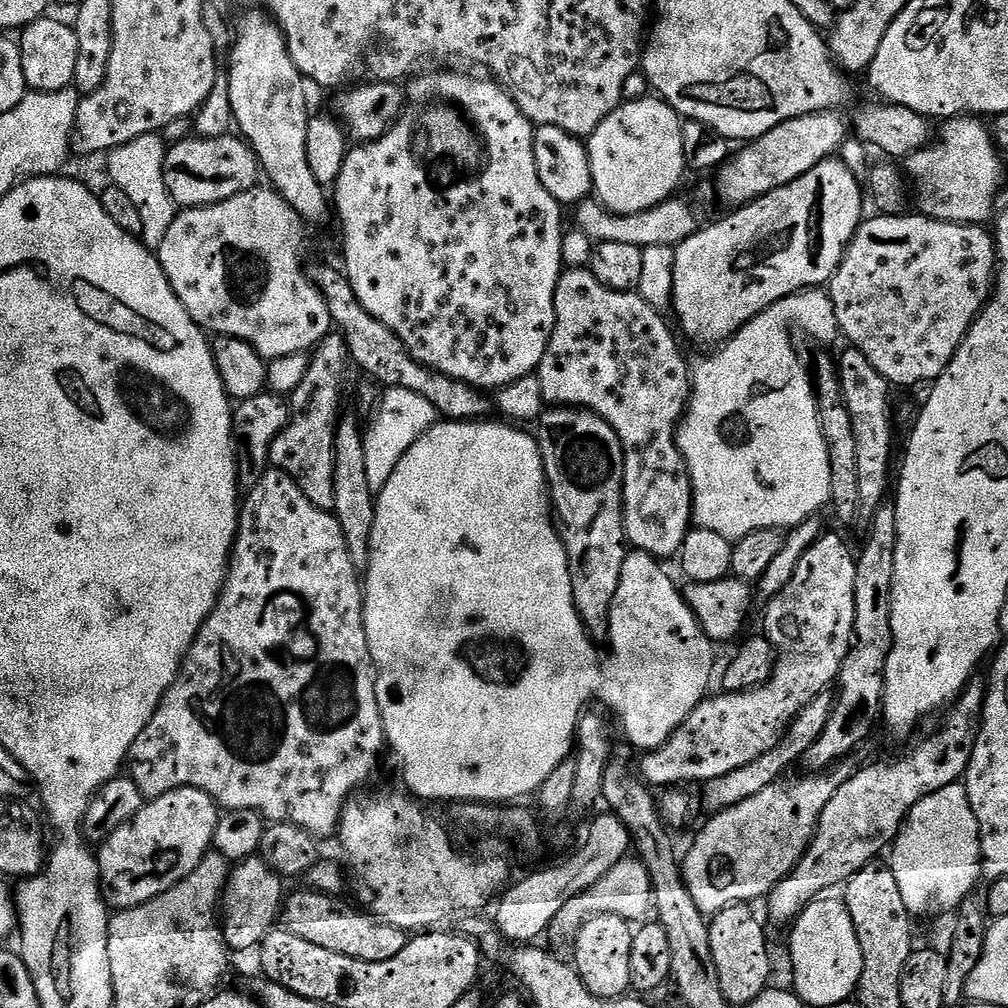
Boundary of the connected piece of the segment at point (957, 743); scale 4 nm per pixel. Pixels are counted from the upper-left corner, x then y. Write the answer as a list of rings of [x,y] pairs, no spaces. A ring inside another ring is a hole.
[[[983,679],[969,680],[955,704],[943,713],[944,721],[937,732],[922,737],[909,752],[902,753],[889,764],[857,767],[855,774],[842,782],[838,790],[834,790],[834,798],[826,802],[822,818],[803,858],[766,898],[770,919],[785,926],[791,925],[807,904],[827,893],[824,892],[827,888],[839,889],[847,884],[851,876],[858,874],[858,870],[873,863],[879,857],[876,855],[895,841],[910,810],[918,801],[946,786],[963,781],[984,715],[985,691]]]

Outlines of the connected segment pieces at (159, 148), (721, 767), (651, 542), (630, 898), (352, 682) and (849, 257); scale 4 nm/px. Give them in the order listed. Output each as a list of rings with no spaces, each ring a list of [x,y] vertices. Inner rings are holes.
[[[151,132],[145,136],[134,138],[134,142],[126,142],[107,153],[108,176],[111,183],[123,190],[134,202],[138,214],[142,217],[142,234],[139,239],[149,250],[159,249],[162,238],[166,238],[166,230],[174,222],[178,211],[174,198],[171,197],[164,181],[164,158],[166,143],[163,135]]]
[[[825,531],[814,542],[814,546],[810,546],[810,550],[802,554],[802,562],[798,562],[794,578],[786,582],[786,586],[777,596],[767,601],[768,609],[764,612],[762,632],[772,643],[775,652],[771,678],[748,692],[724,692],[719,694],[720,696],[712,694],[703,699],[660,748],[645,751],[640,756],[640,780],[648,786],[657,784],[660,788],[665,787],[664,789],[680,786],[683,780],[707,782],[722,778],[722,774],[730,774],[730,770],[738,770],[738,766],[754,762],[754,758],[762,758],[766,750],[774,750],[774,746],[778,746],[796,715],[811,703],[815,696],[829,691],[839,681],[840,671],[846,662],[848,651],[852,649],[856,634],[855,577],[854,552],[844,545],[844,540],[838,533]]]
[[[588,268],[561,271],[554,294],[554,314],[554,334],[538,369],[545,405],[587,408],[610,422],[624,447],[624,534],[627,543],[655,558],[675,557],[694,524],[692,476],[676,441],[676,430],[684,418],[688,399],[692,397],[692,373],[690,363],[680,353],[677,333],[668,329],[656,305],[648,303],[639,291],[610,290],[602,286]]]
[[[626,858],[622,862],[618,862],[618,866],[614,866],[614,870],[610,870],[610,874],[606,874],[606,878],[602,878],[602,882],[598,882],[593,888],[574,898],[570,898],[570,902],[566,902],[566,906],[562,906],[562,910],[558,910],[554,922],[548,927],[547,935],[552,936],[554,943],[560,944],[563,940],[571,941],[575,938],[580,932],[581,926],[591,916],[599,916],[601,912],[605,912],[629,922],[640,922],[647,917],[644,915],[648,910],[650,912],[652,907],[653,889],[643,862],[637,858]]]
[[[269,467],[262,478],[258,478],[258,486],[247,489],[240,504],[240,521],[236,527],[236,543],[232,546],[228,576],[214,610],[198,630],[176,681],[166,690],[158,710],[154,710],[154,718],[150,718],[146,730],[138,734],[132,751],[128,753],[126,768],[132,771],[129,772],[130,779],[148,800],[157,800],[162,794],[170,794],[170,790],[194,787],[205,791],[221,809],[254,810],[265,821],[297,824],[317,838],[325,838],[331,832],[333,835],[339,829],[345,804],[375,774],[380,755],[386,752],[382,714],[376,697],[376,673],[364,625],[362,576],[350,558],[342,526],[338,526],[332,512],[314,506],[290,474]]]
[[[910,214],[873,215],[869,215],[861,223],[860,229],[854,234],[838,270],[833,274],[830,281],[830,295],[836,315],[836,328],[848,339],[847,343],[851,347],[856,348],[862,354],[866,354],[870,366],[874,366],[874,370],[878,370],[878,374],[882,374],[882,378],[886,378],[889,386],[924,383],[927,385],[929,382],[936,381],[944,373],[946,366],[950,366],[950,362],[956,351],[960,349],[960,344],[966,338],[970,326],[980,317],[980,312],[987,306],[989,298],[992,297],[992,289],[996,287],[996,270],[998,267],[996,241],[993,233],[987,227],[979,224],[951,224],[945,220],[931,220],[930,217],[923,214],[915,214],[916,216],[910,216]]]

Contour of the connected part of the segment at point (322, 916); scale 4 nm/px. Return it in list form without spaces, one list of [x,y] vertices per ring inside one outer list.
[[[307,890],[296,892],[287,897],[282,905],[282,927],[290,934],[298,934],[306,942],[314,942],[314,946],[322,946],[322,950],[334,950],[334,954],[346,954],[346,958],[358,958],[362,962],[390,962],[394,954],[402,954],[402,950],[409,942],[409,933],[398,926],[390,926],[390,922],[379,920],[371,911],[351,908],[346,901],[340,900],[339,895],[326,892]]]

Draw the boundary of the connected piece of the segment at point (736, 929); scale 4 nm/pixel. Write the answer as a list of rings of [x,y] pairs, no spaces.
[[[731,904],[708,924],[710,953],[717,967],[718,982],[729,1005],[747,1006],[770,987],[772,956],[768,953],[768,936],[753,909],[746,904]]]

